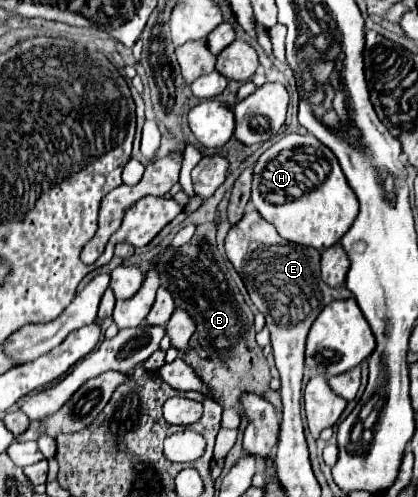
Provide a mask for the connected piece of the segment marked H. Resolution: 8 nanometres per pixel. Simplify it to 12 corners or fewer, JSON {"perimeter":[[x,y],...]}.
{"perimeter":[[284,135],[252,205],[292,243],[338,243],[358,215],[336,155]]}

